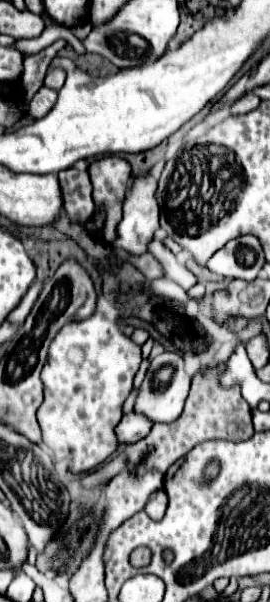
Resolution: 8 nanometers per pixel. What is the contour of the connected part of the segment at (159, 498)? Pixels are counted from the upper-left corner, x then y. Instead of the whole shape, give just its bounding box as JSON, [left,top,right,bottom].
[145,489,168,519]

